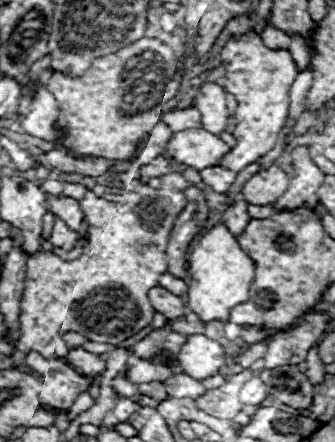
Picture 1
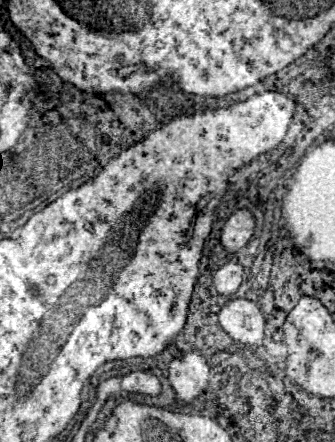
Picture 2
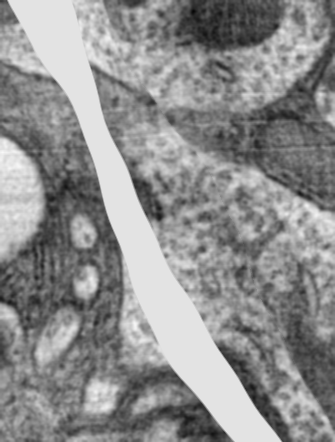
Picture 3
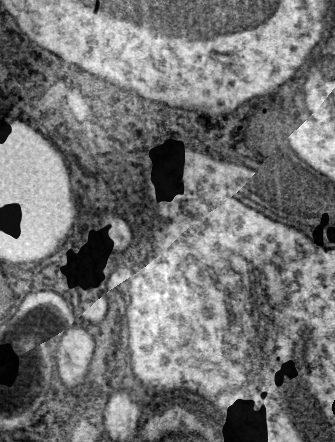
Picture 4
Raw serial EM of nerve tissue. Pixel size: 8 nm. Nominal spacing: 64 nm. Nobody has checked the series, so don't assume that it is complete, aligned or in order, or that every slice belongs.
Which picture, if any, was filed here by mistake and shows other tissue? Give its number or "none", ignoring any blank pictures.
1

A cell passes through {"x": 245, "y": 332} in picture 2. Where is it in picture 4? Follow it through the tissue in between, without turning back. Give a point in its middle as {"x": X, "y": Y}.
{"x": 75, "y": 352}

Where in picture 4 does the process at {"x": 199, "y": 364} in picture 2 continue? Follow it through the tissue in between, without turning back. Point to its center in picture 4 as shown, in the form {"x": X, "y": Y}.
{"x": 121, "y": 418}

